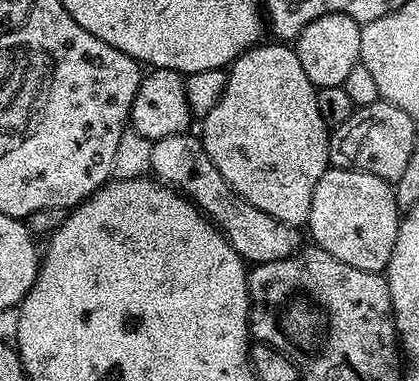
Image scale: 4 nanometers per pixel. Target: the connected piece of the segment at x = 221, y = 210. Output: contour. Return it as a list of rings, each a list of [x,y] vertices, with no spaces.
[[[186,132],[170,135],[168,138],[153,143],[151,173],[161,182],[181,192],[201,210],[202,215],[226,237],[242,259],[251,265],[264,262],[276,262],[280,258],[294,255],[300,247],[299,229],[292,224],[285,224],[264,210],[256,210],[252,202],[240,198],[228,186],[224,174],[216,170],[208,150],[204,150],[197,135]]]

